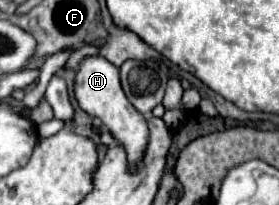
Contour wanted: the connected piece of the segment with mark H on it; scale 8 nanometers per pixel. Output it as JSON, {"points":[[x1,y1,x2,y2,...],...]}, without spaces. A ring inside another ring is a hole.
{"points":[[87,55,79,63,73,87,75,87,75,99,77,99,79,107,85,113,95,115,105,123,105,127,115,135,115,139,121,145,125,145,129,163,135,165,143,157,143,151,147,147,149,129,147,129,145,117,139,111,135,111,135,107,127,99,127,95,125,95,125,91,121,87,119,69,113,63,109,63,107,59,103,59,101,55]]}

